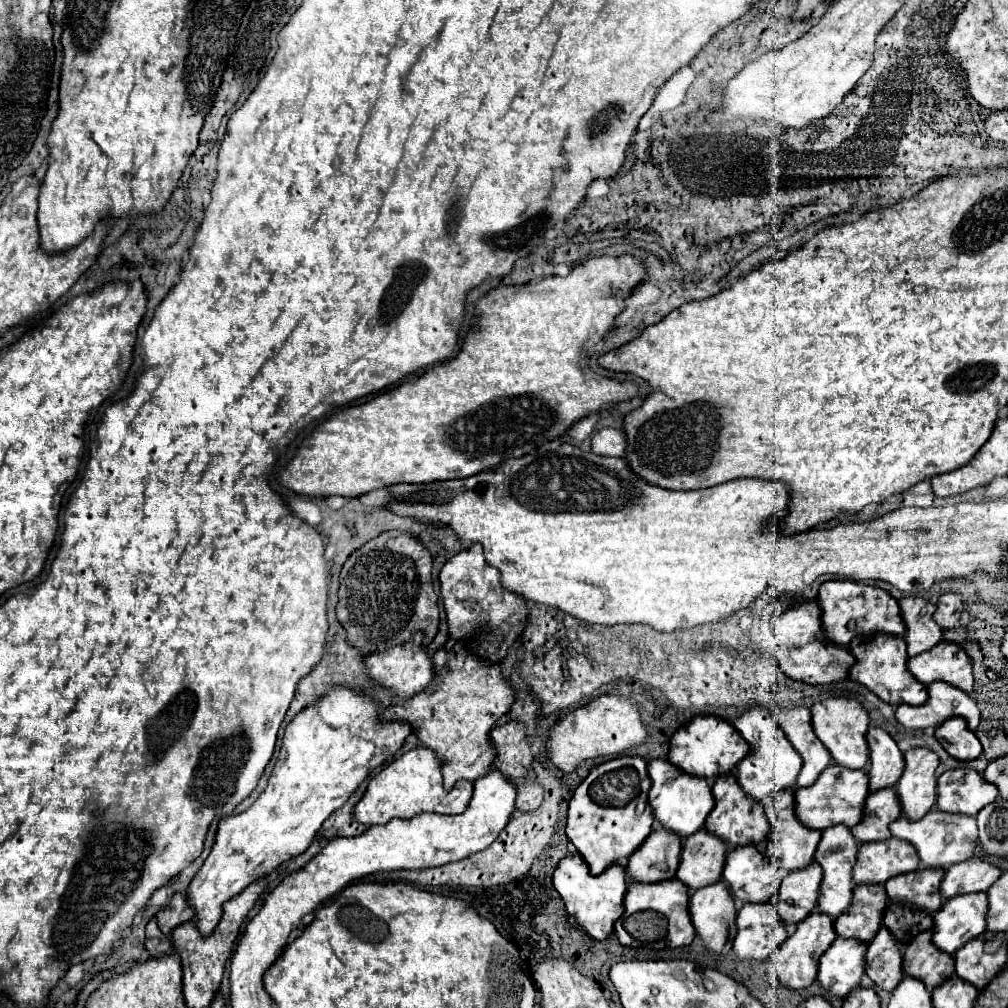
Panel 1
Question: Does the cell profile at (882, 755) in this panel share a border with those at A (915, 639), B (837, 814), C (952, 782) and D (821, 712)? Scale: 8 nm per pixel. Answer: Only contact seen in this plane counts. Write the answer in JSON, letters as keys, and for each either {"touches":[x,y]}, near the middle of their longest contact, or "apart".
{"A":"apart","B":{"touches":[868,780]},"C":"apart","D":{"touches":[868,747]}}

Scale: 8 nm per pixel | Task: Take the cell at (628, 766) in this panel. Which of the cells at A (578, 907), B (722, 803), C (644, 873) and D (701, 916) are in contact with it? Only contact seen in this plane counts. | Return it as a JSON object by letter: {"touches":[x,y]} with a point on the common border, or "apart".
{"A":{"touches":[588,865]},"B":"apart","C":{"touches":[639,845]},"D":"apart"}

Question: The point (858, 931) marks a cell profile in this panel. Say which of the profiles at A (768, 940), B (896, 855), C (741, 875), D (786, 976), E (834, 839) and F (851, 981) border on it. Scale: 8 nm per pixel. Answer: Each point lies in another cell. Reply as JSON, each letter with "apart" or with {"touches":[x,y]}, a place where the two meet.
{"A":"apart","B":{"touches":[869,883]},"C":"apart","D":{"touches":[834,927]},"E":{"touches":[849,903]},"F":{"touches":[853,938]}}

